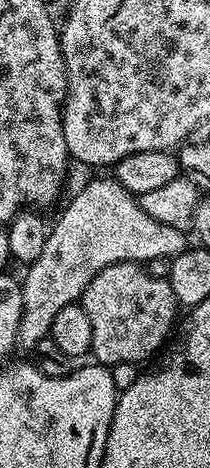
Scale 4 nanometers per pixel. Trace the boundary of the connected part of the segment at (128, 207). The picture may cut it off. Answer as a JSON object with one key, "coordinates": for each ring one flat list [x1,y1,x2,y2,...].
{"coordinates":[[114,176,89,182,64,207,55,226,50,226,41,255,26,266,27,274,21,277,23,311,18,348,34,350,39,340,50,334,57,311,76,304,82,298,88,280,105,271,105,267,126,261,146,263,162,257,176,257,189,248,187,240,188,234,177,231,177,227,165,227,165,223,157,223,153,215,147,215,136,194,121,187]]}

